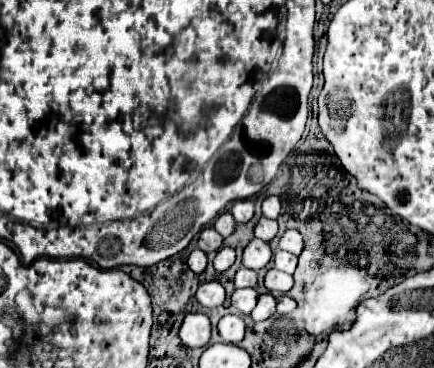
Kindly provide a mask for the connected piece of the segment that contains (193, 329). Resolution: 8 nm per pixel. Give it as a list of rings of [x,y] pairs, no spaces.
[[[187,314],[185,322],[179,330],[181,342],[189,348],[201,348],[207,346],[211,338],[211,322],[205,314]]]

